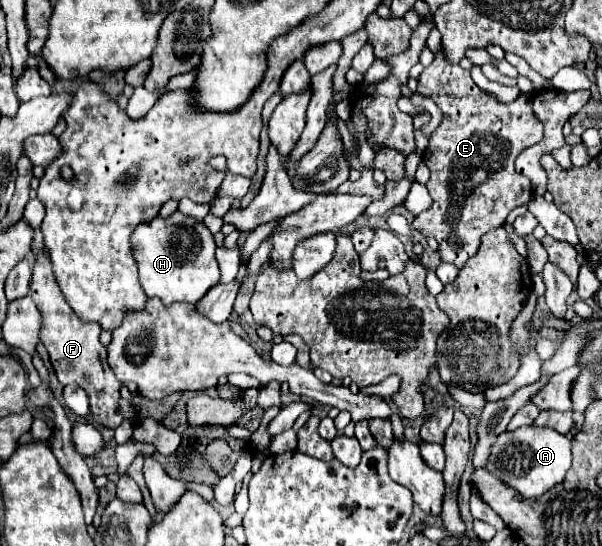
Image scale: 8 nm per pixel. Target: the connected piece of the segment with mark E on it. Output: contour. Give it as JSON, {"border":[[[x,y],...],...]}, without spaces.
{"border":[[[437,53],[433,63],[423,69],[417,91],[437,103],[443,119],[423,153],[423,161],[431,169],[427,189],[433,205],[415,217],[413,227],[437,239],[443,263],[461,269],[477,253],[483,233],[505,225],[507,215],[531,199],[529,179],[515,171],[515,159],[523,149],[541,141],[543,125],[533,115],[531,93],[521,93],[515,103],[503,105],[481,91],[469,71],[449,65],[443,53]]]}

